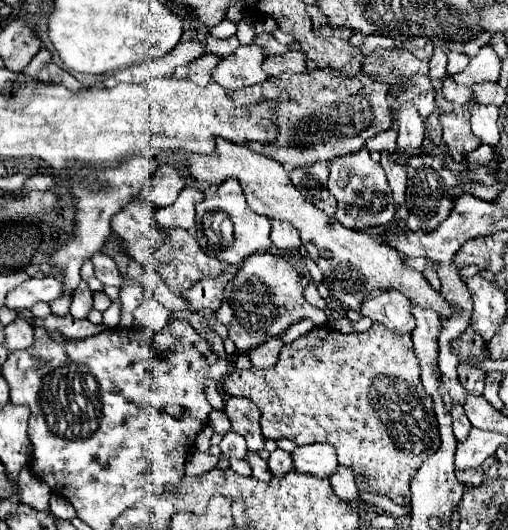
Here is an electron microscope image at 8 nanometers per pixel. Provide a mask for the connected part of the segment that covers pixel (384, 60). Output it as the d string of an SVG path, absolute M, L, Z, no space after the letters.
M376 48L374 52L364 54L362 72L372 76L372 78L378 78L384 84L388 84L390 96L396 98L400 94L406 94L406 100L415 100L415 106L423 119L435 111L436 92L434 92L430 78L428 78L428 62L426 60L420 60L420 58L410 54L407 50L402 50L402 48L392 48L392 50Z

